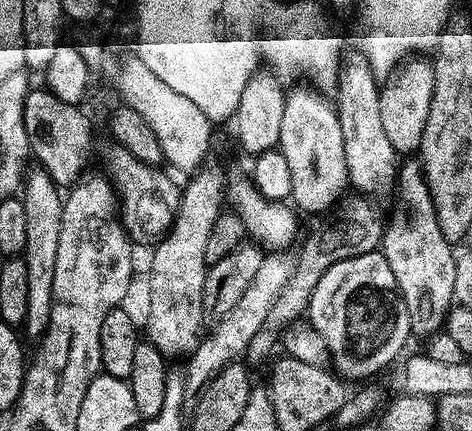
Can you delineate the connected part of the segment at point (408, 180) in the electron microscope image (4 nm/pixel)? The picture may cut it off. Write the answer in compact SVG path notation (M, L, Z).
M415 159L409 160L413 161L406 164L404 162L398 168L398 176L395 182L397 199L384 226L381 250L395 277L397 290L407 307L410 334L414 338L423 337L423 339L427 339L442 330L449 310L454 304L456 254L453 245L445 239L442 227L439 225L432 193L425 181L420 162Z

